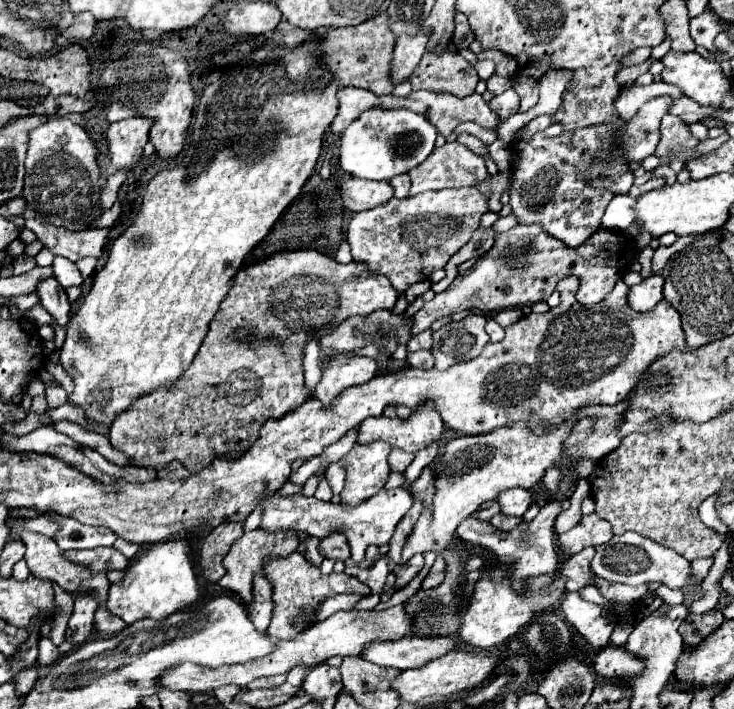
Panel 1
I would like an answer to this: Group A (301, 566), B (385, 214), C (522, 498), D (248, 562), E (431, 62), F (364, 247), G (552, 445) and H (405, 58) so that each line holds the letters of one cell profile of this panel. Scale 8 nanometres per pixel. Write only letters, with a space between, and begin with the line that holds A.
A
B F
C
D
E
G
H

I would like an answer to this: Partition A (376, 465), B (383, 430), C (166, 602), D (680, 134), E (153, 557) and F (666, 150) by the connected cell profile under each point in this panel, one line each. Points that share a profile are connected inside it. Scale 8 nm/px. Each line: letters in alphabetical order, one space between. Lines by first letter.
A
B
C E
D F

